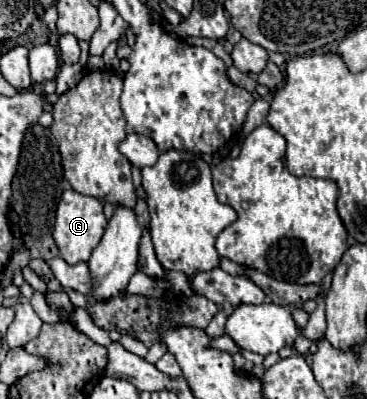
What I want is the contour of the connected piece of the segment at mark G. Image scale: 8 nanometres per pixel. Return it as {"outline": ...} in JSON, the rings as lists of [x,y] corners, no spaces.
{"outline":[[[67,189],[59,201],[57,207],[57,219],[53,227],[53,237],[57,241],[59,253],[67,263],[77,263],[77,261],[87,261],[101,241],[101,235],[105,231],[107,219],[103,215],[103,203],[97,197],[91,195],[81,195],[73,189]]]}

